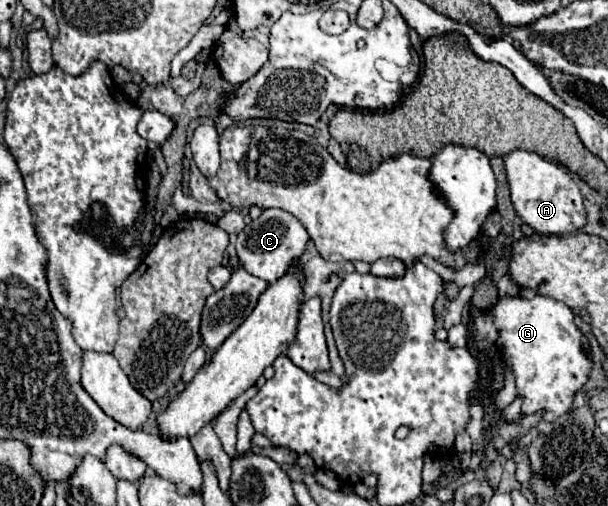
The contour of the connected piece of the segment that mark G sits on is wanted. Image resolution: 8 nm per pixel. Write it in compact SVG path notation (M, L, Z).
M535 295L533 299L505 297L487 313L473 319L473 347L487 353L493 345L501 351L501 359L513 367L517 393L525 397L523 415L545 411L545 419L553 421L569 411L573 395L585 385L591 361L587 357L587 339L575 325L573 311L557 299Z

